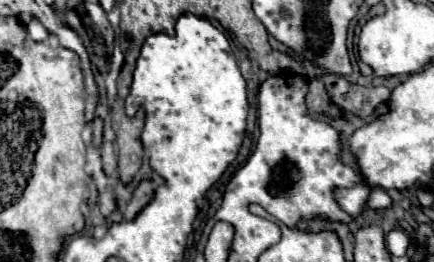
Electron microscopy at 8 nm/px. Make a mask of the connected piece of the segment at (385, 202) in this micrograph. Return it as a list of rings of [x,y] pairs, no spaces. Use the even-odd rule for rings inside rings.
[[[372,187],[370,189],[370,197],[364,203],[364,211],[380,211],[380,209],[390,209],[392,207],[392,197],[380,189],[380,187]]]

